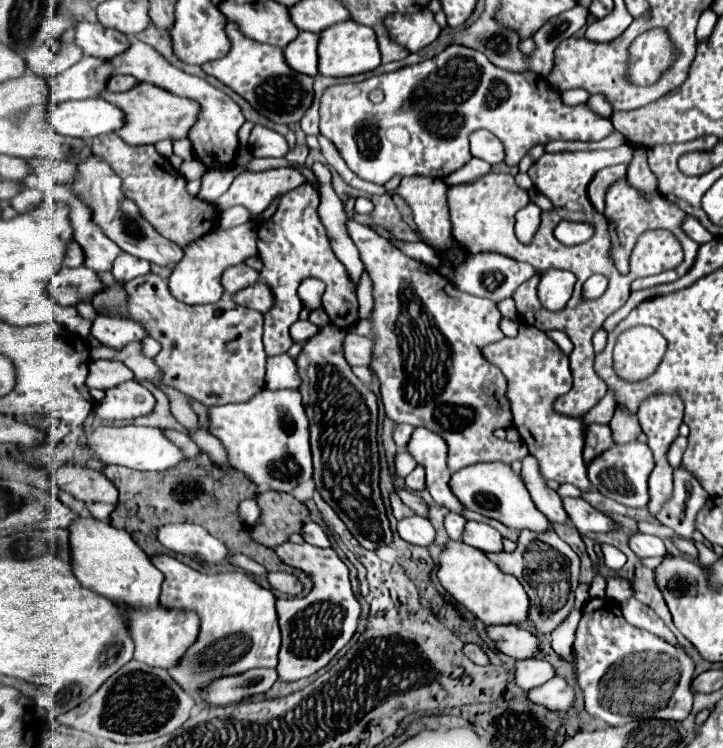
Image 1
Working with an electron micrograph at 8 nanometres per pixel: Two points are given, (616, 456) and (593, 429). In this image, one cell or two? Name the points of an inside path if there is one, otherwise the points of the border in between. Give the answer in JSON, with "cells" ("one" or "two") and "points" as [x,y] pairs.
{"cells":"two","points":[[587,465],[594,458],[602,454],[602,452],[612,448],[615,443]]}

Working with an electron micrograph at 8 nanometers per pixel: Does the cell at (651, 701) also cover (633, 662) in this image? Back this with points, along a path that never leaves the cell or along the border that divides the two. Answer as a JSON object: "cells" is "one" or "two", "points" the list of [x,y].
{"cells":"one","points":[[645,682]]}

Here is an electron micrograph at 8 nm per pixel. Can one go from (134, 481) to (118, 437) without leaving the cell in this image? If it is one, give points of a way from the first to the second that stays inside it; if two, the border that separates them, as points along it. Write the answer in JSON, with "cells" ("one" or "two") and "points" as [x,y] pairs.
{"cells":"two","points":[[109,465],[123,466],[135,471],[165,472],[166,470],[178,467],[187,459]]}

